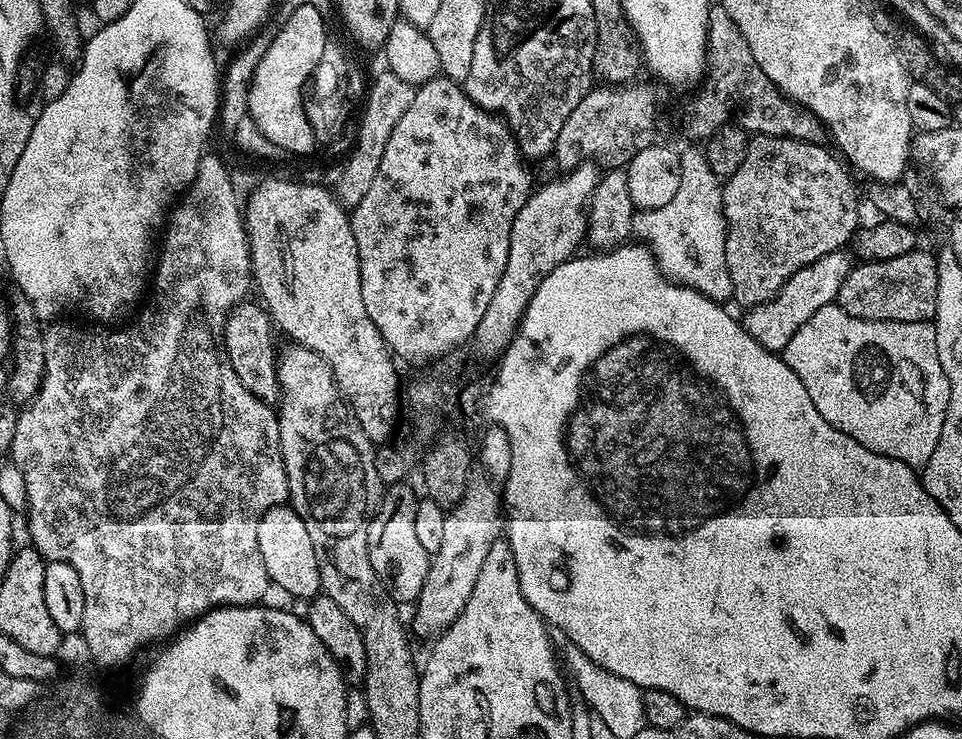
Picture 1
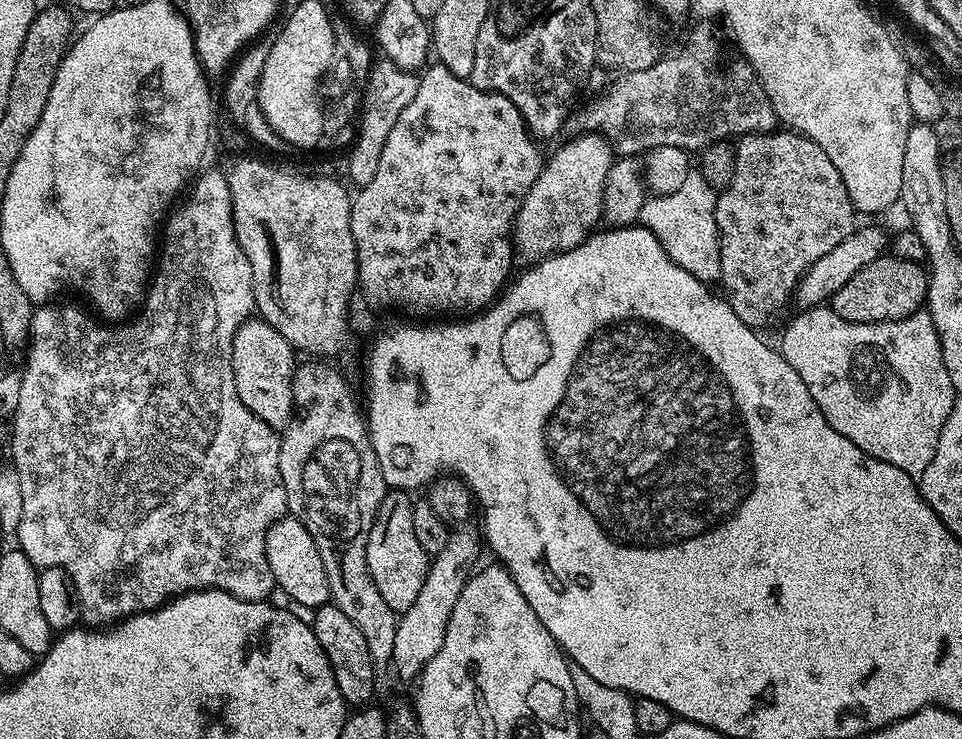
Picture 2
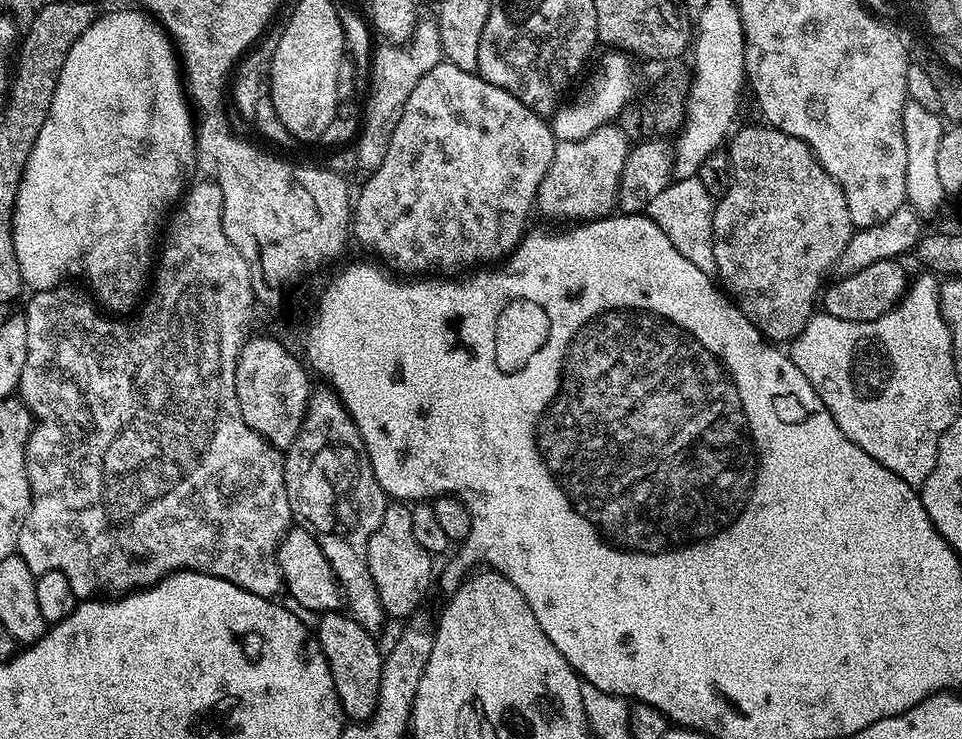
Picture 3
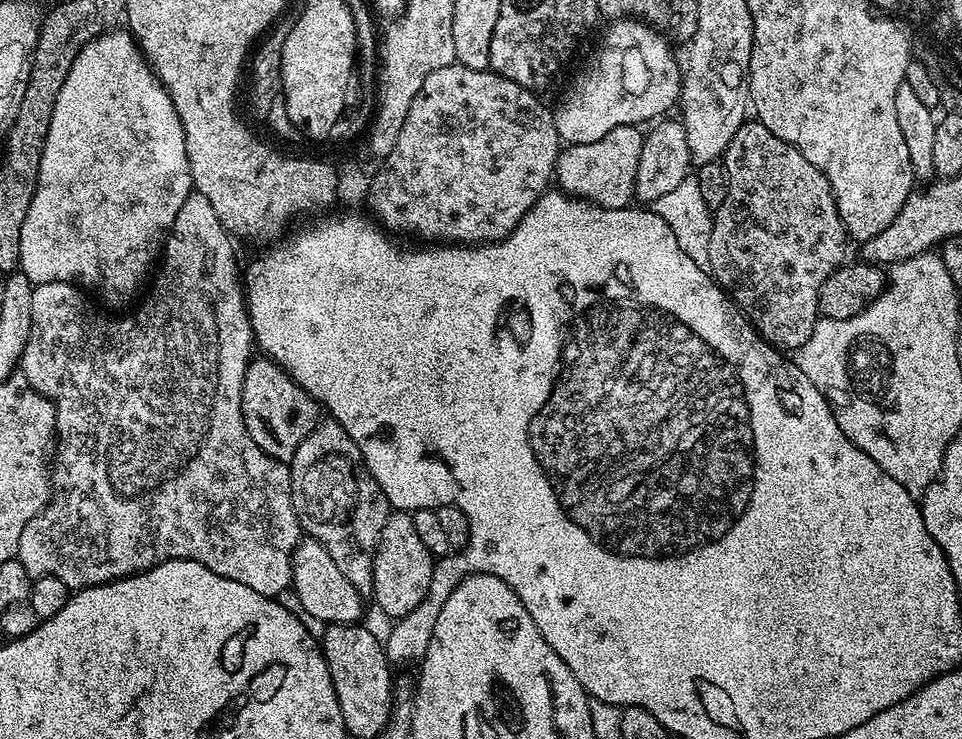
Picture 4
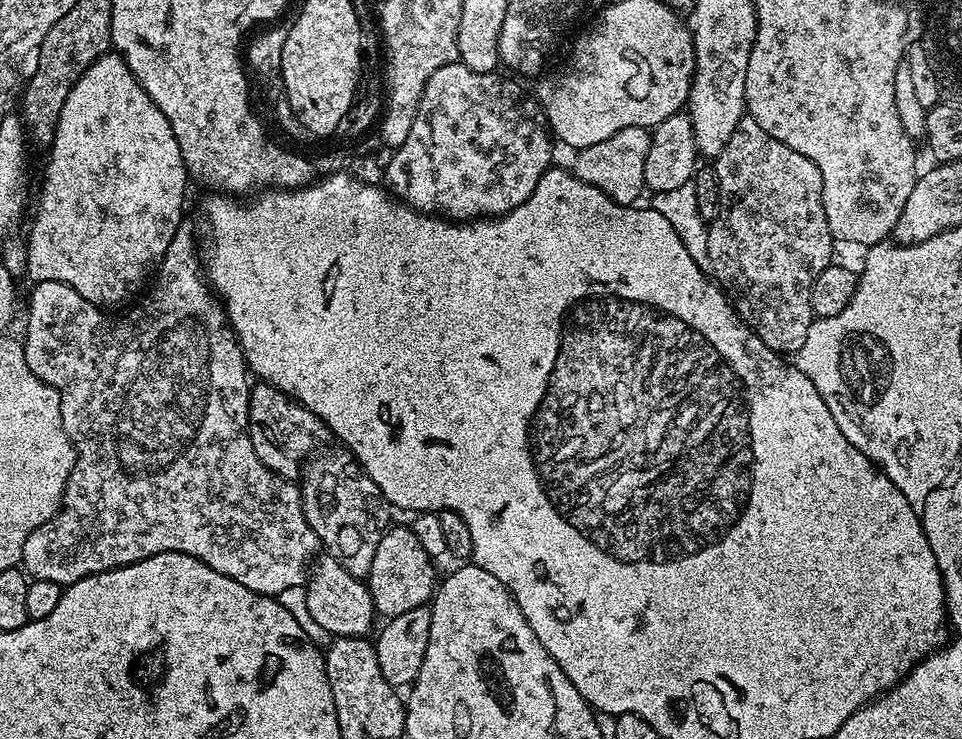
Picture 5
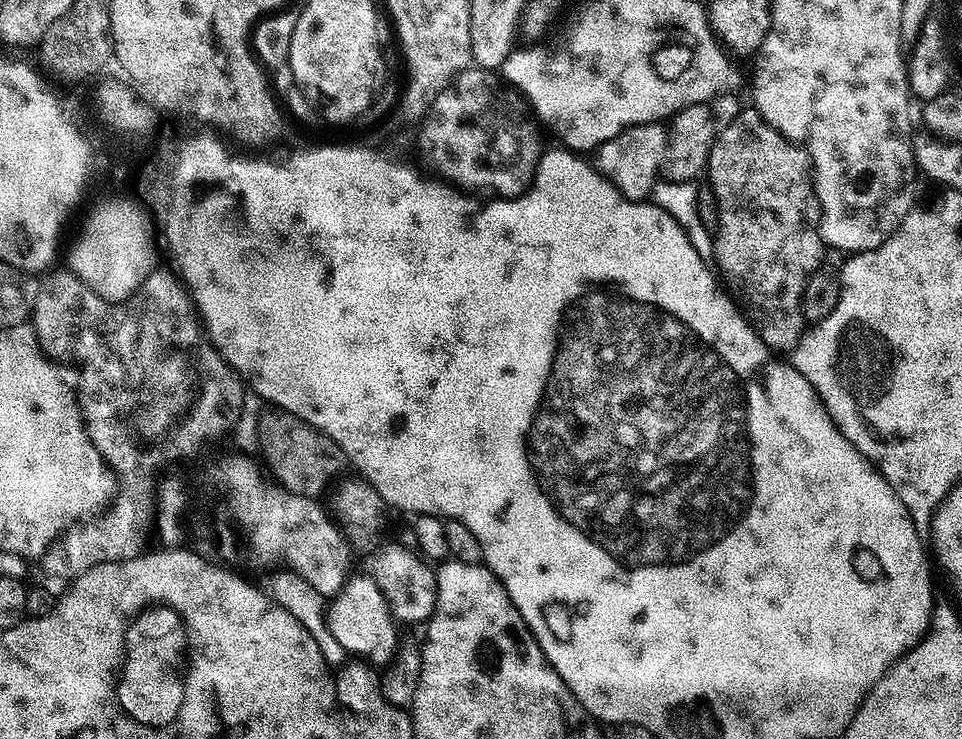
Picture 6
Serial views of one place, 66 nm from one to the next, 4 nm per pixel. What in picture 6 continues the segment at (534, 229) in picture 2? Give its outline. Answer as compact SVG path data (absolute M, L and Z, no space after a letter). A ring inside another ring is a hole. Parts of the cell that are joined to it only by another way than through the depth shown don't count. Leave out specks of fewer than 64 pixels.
M663 123L639 124L622 130L614 138L602 142L595 149L594 167L607 180L611 180L628 200L644 202L652 195L652 187L658 182L664 165L664 154L668 145L668 129Z

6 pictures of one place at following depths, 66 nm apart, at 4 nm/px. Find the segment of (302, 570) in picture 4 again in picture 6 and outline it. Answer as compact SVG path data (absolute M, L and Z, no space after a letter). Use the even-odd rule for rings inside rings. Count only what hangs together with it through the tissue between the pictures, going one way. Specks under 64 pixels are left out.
M349 575L339 592L331 597L326 604L328 629L334 638L344 647L345 653L356 658L363 658L376 666L383 666L392 659L397 647L397 621L388 609L386 598L382 598L382 590L372 581L371 575Z

